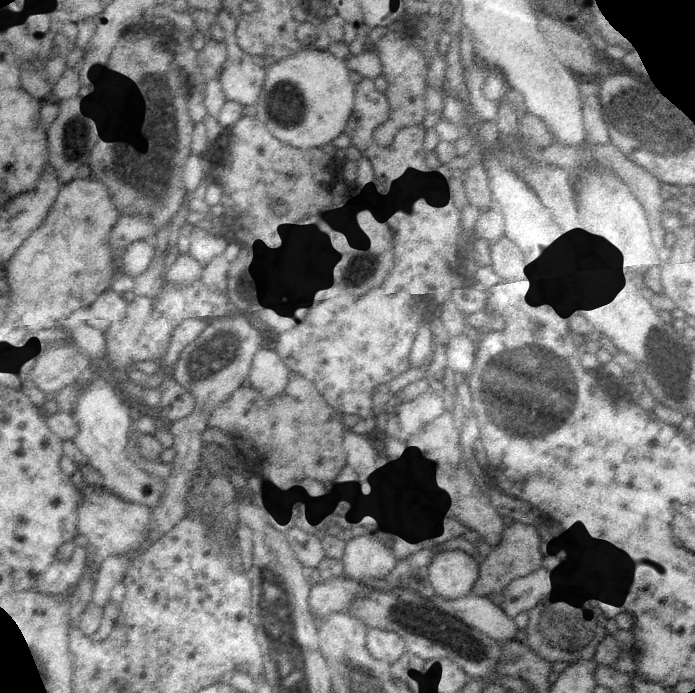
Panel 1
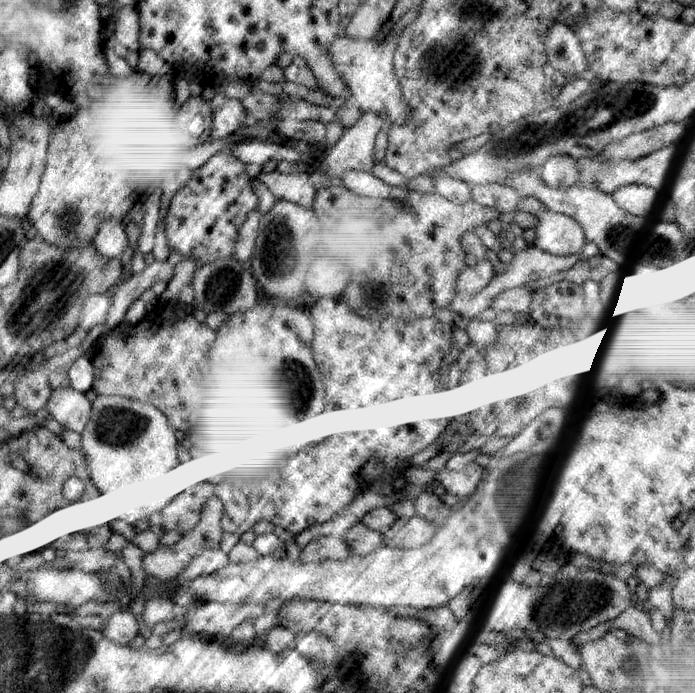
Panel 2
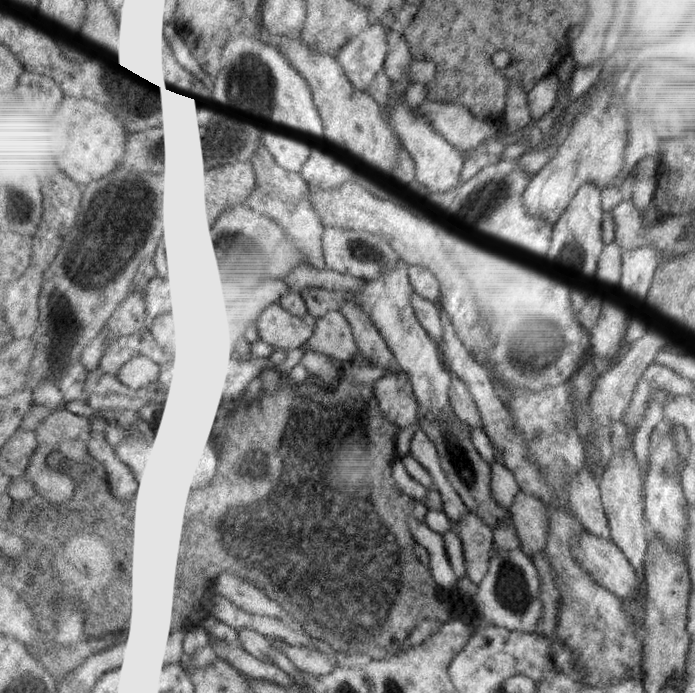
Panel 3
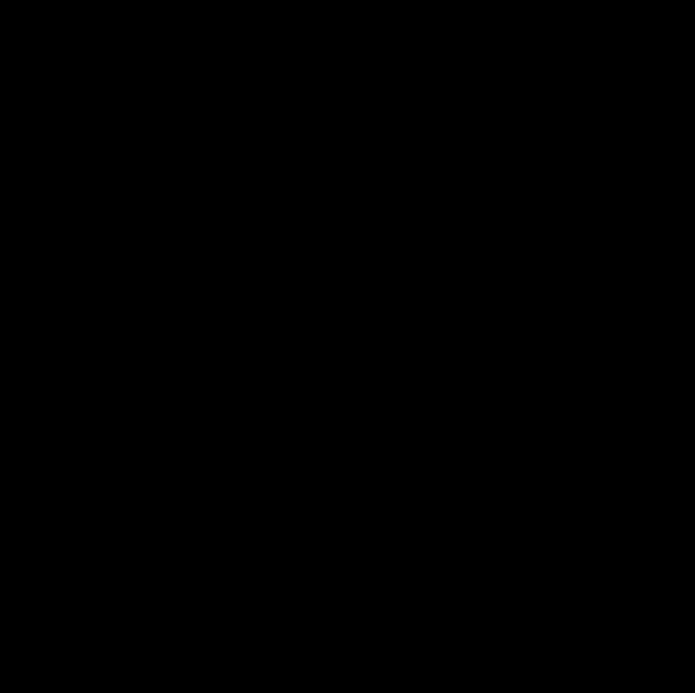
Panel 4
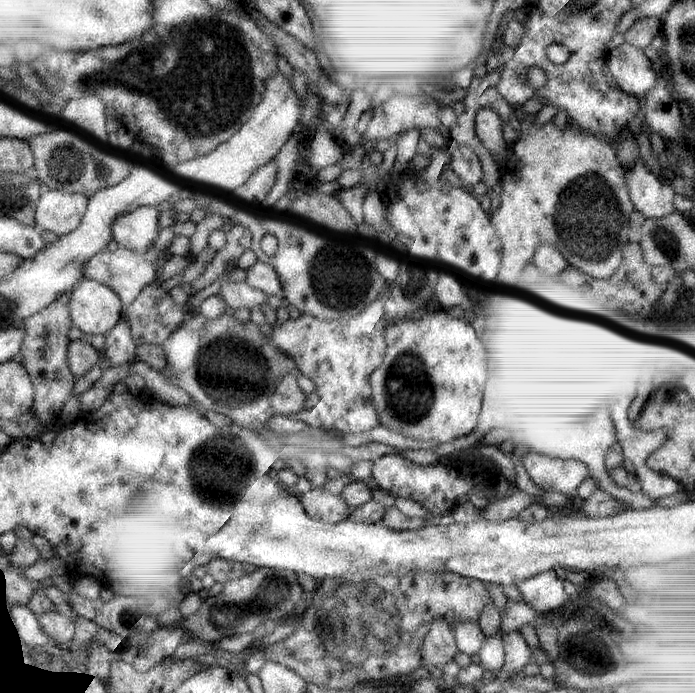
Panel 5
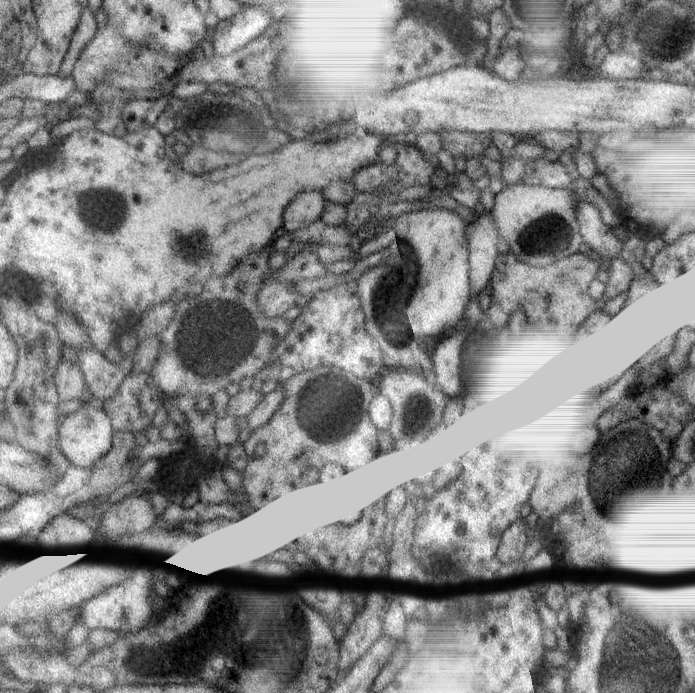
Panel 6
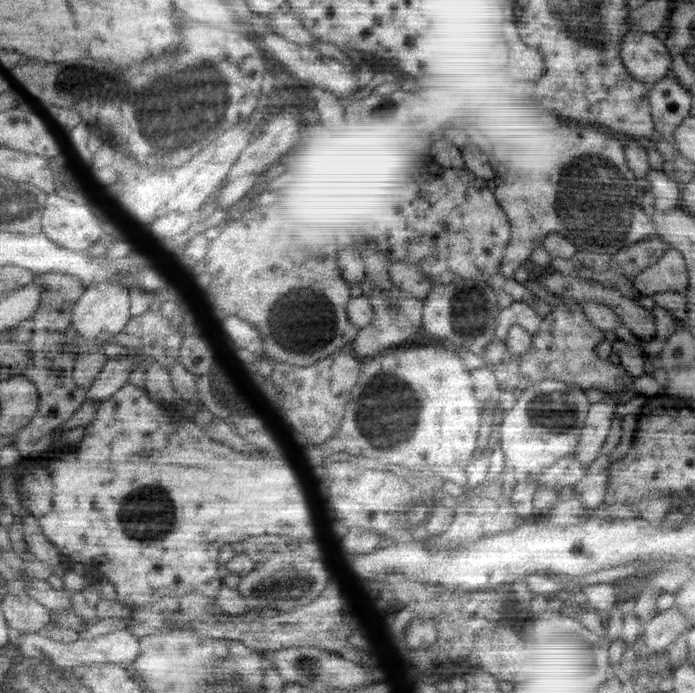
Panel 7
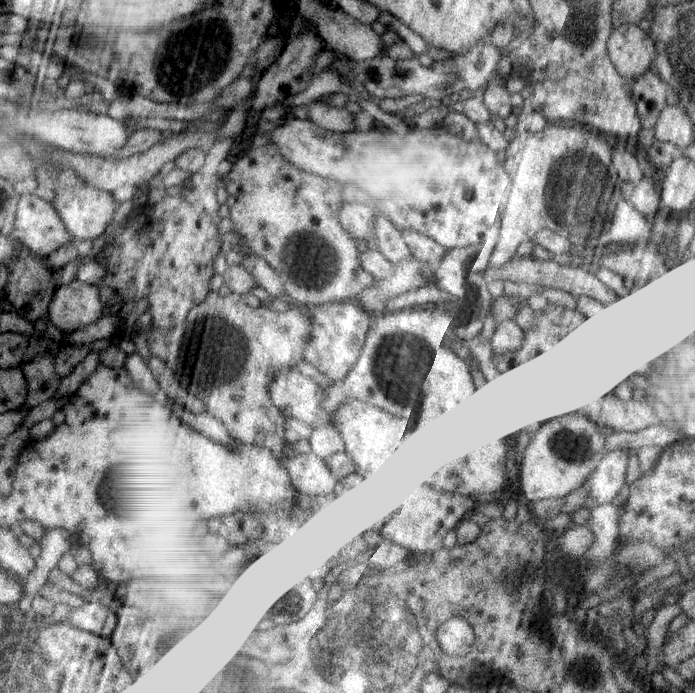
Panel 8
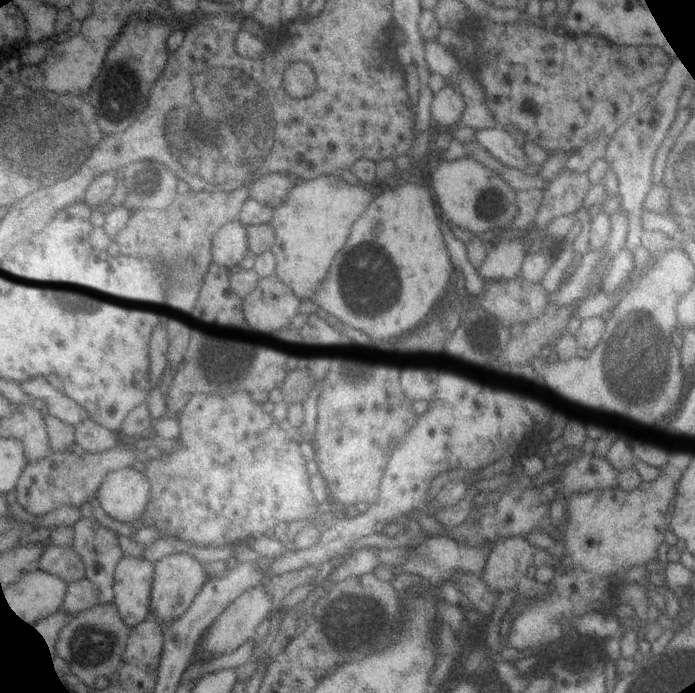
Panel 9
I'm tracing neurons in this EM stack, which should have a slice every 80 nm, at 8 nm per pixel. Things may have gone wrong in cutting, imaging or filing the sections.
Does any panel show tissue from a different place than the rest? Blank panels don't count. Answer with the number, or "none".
3

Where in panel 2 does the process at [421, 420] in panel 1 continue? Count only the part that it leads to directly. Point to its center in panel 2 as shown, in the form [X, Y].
[482, 418]

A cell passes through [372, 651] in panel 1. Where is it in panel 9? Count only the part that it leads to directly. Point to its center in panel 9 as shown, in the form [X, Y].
[133, 577]

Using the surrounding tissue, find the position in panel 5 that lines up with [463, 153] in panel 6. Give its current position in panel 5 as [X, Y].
[494, 496]

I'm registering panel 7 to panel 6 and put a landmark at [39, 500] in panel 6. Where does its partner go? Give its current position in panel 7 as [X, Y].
[51, 265]

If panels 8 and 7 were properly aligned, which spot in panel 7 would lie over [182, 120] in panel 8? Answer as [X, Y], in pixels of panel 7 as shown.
[166, 177]

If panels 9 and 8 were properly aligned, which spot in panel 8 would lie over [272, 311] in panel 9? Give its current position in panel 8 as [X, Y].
[305, 391]

